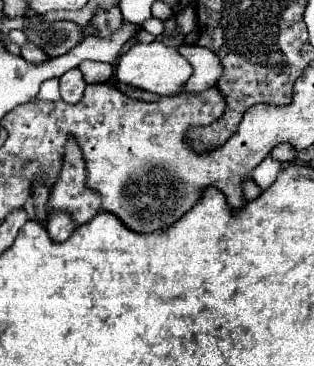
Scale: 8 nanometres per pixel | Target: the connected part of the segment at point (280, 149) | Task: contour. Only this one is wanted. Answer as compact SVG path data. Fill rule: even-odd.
M278 145L278 147L274 147L274 151L270 153L276 161L280 161L280 163L294 163L296 161L296 149L294 147L290 147L290 145Z

